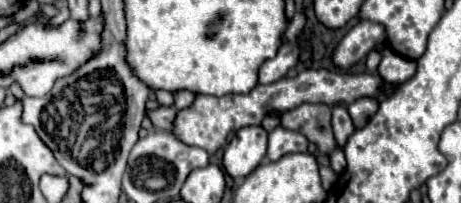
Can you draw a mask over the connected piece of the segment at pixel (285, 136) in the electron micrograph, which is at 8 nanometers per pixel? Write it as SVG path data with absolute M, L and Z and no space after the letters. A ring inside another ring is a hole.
M277 126L273 132L269 132L269 146L267 146L267 160L275 162L285 154L291 152L307 152L309 140L293 130L285 130Z

